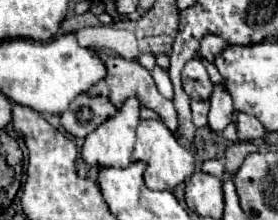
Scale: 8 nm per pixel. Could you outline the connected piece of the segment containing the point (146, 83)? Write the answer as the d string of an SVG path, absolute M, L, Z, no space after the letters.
M109 57L105 65L109 73L109 77L105 79L105 83L109 85L109 99L117 109L123 107L125 99L137 97L143 107L153 109L161 117L161 121L173 133L177 133L177 111L169 99L159 95L155 81L145 67L141 67L137 61L127 61L123 57Z

